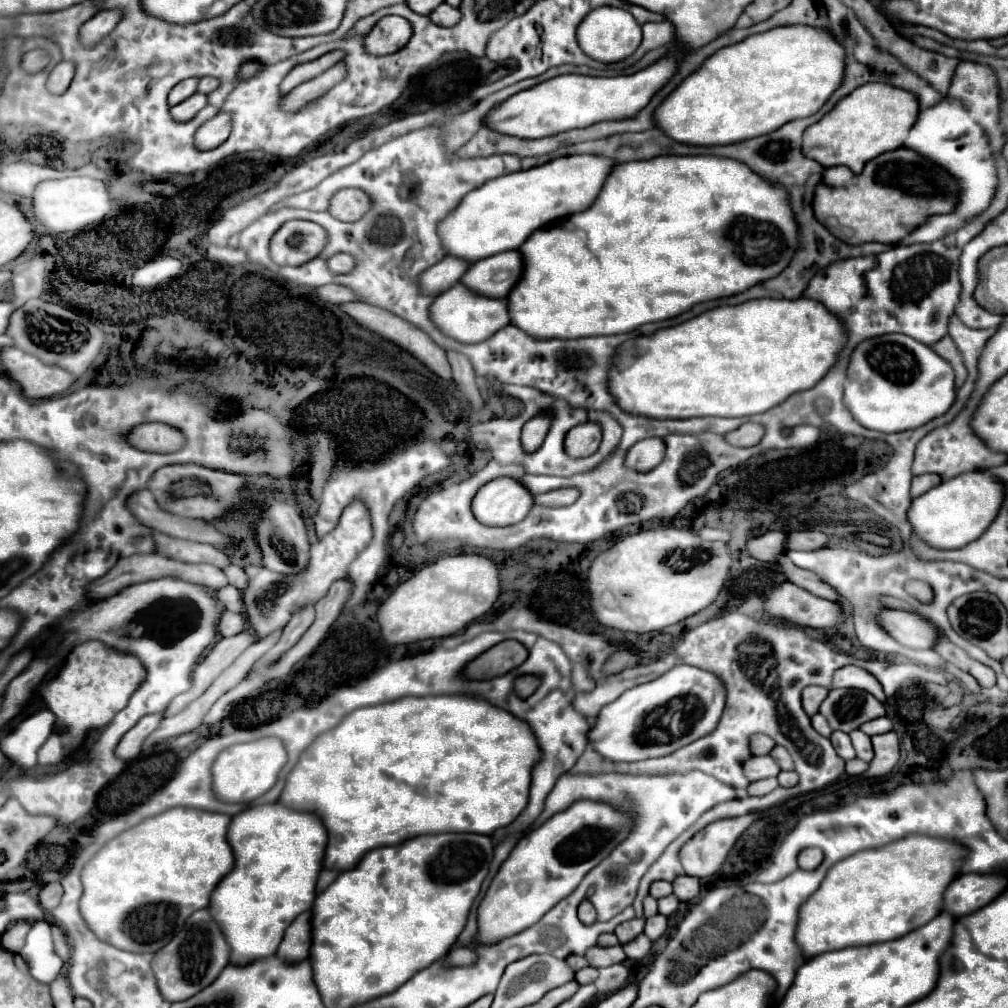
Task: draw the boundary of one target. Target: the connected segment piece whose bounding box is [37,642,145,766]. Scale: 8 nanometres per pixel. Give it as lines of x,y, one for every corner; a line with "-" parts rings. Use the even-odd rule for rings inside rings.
99,642
77,646
77,650
67,656
65,670
61,670
51,682
37,688
49,710
57,716
55,734
51,734
39,750
39,764
59,764
65,760
67,752
73,752
83,744
89,730
107,726
113,716
127,706
133,690
137,690
141,682
141,676
145,676
145,670
131,654
117,654

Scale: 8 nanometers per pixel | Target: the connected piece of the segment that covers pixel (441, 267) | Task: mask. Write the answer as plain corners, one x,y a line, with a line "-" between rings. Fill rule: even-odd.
445,256
441,262
437,262
433,268
425,270
421,274
421,290
425,294
441,294
449,290
449,286
455,286
463,274
469,270
471,262
463,262
463,258
457,256

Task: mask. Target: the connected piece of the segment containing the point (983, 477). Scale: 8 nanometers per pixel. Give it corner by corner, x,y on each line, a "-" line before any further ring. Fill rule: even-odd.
969,472
943,482
913,500
909,522
915,532
933,548
961,548
981,536
999,514
1005,500
1005,484
989,472

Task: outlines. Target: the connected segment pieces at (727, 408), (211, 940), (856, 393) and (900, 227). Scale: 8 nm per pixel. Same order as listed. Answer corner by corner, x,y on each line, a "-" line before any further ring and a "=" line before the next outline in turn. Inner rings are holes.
811,298
797,300
749,300
741,306
719,306
679,326
657,330
651,336
629,340
615,356
609,372
609,392
631,414
649,418
693,416
753,416
779,406
789,396
811,390
837,364
847,344
847,332
835,314
=
203,908
197,910
189,918
189,922
185,922
185,928
179,934
175,934
173,940
155,954
151,968
157,976
163,998
169,1002
181,1002
201,992
205,986
209,986
209,982
213,982
227,964
229,964
229,944
219,924
213,920
211,912
=
885,334
865,340
853,352
849,364
849,384
845,386
845,404
853,418
869,430
903,432
919,428
933,418
943,416
955,402
955,372
951,364
933,352
927,344
903,334
=
899,148
867,162
861,174
853,174
845,166
827,168
823,172
823,182
815,190
813,210
817,220
847,244
897,244
927,218
951,214
957,202
959,186
945,168
915,150

